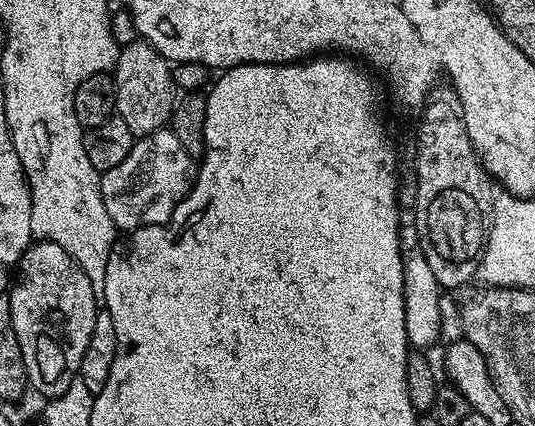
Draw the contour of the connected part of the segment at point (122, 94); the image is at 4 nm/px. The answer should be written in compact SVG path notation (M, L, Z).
M133 41L119 51L119 59L113 71L115 80L115 114L136 136L162 130L171 121L171 113L177 101L177 87L171 78L172 63L157 52L148 42Z

